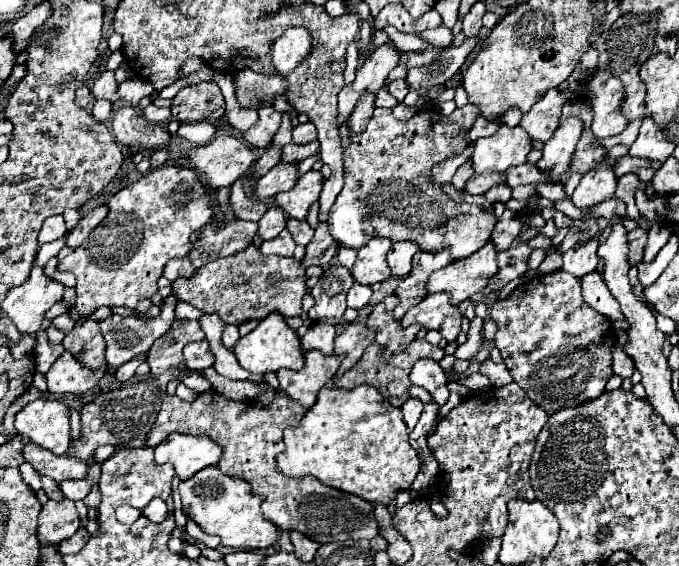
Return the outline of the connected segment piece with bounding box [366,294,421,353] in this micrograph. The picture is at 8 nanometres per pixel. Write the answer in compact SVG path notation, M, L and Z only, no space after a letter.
M390 294L374 306L372 314L366 320L366 326L376 330L376 342L394 353L404 351L421 329L419 324L412 324L406 328L400 326L400 320L392 316L392 310L398 306L398 302L398 296Z

